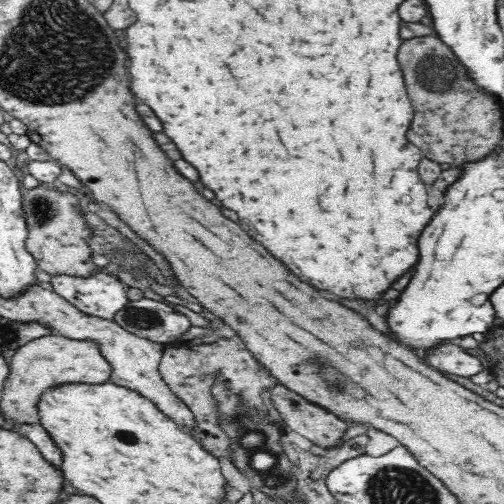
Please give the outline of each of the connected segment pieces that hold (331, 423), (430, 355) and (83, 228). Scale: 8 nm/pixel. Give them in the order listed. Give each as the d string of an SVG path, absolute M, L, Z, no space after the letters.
M280 384L272 390L272 402L284 418L286 426L292 428L292 432L302 434L316 446L338 448L340 438L350 428L350 422L340 420L330 410L320 408L306 398L300 398L298 394Z
M444 344L438 346L436 350L428 350L424 362L430 364L432 370L438 370L442 374L456 374L464 378L470 378L484 370L480 358L474 352L466 352L454 344Z
M42 184L34 190L24 190L22 196L22 210L28 226L26 250L34 254L38 270L48 272L50 276L78 276L88 278L98 274L98 266L92 262L94 248L90 246L92 228L84 220L84 208L76 196L68 192L58 192L56 186Z

